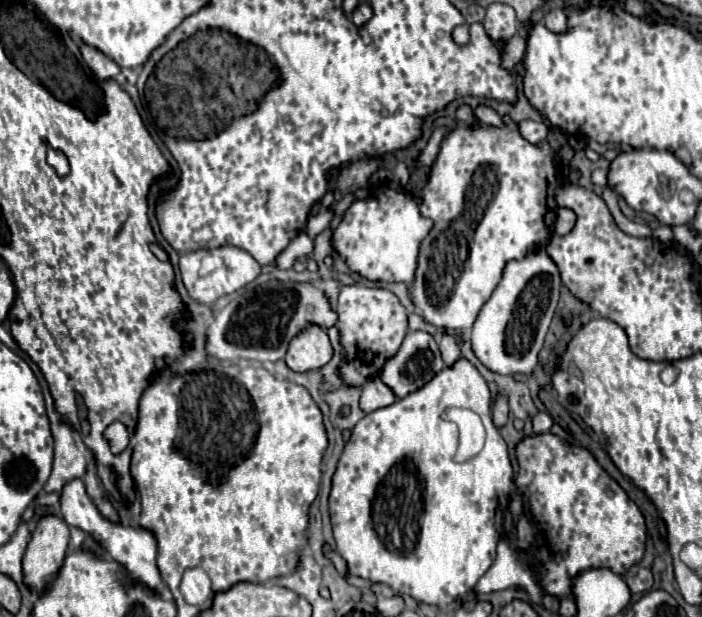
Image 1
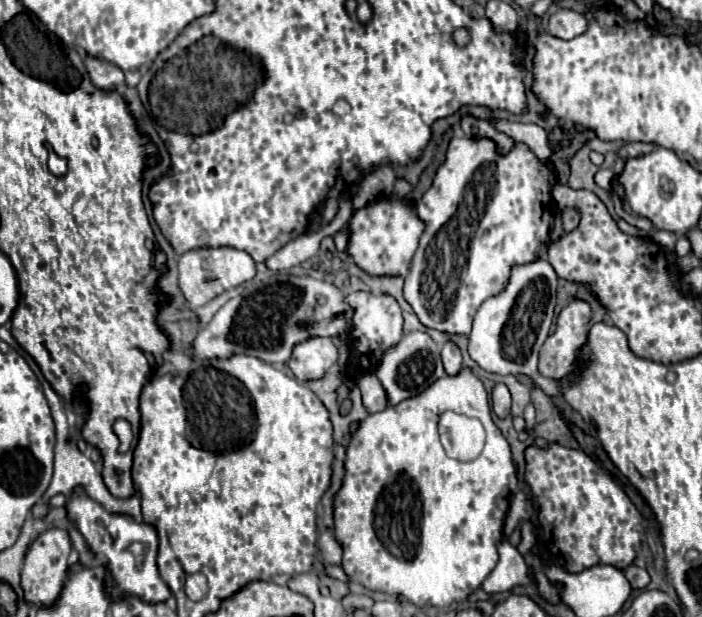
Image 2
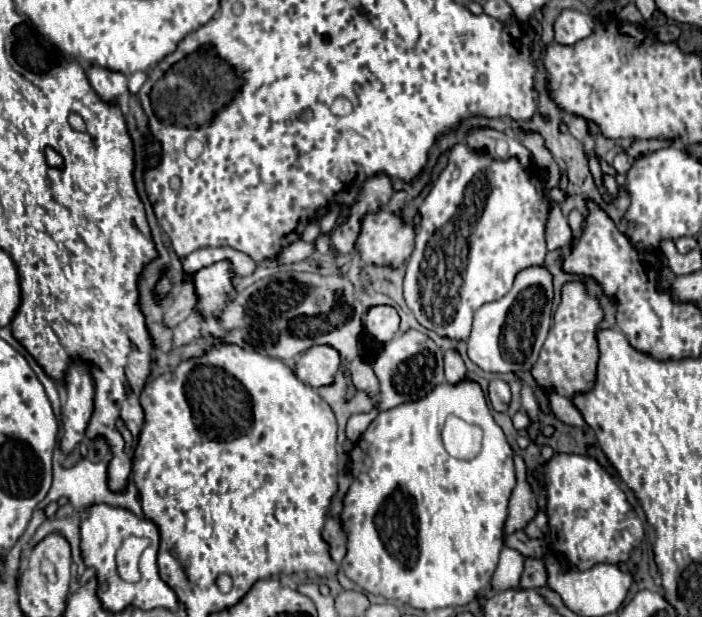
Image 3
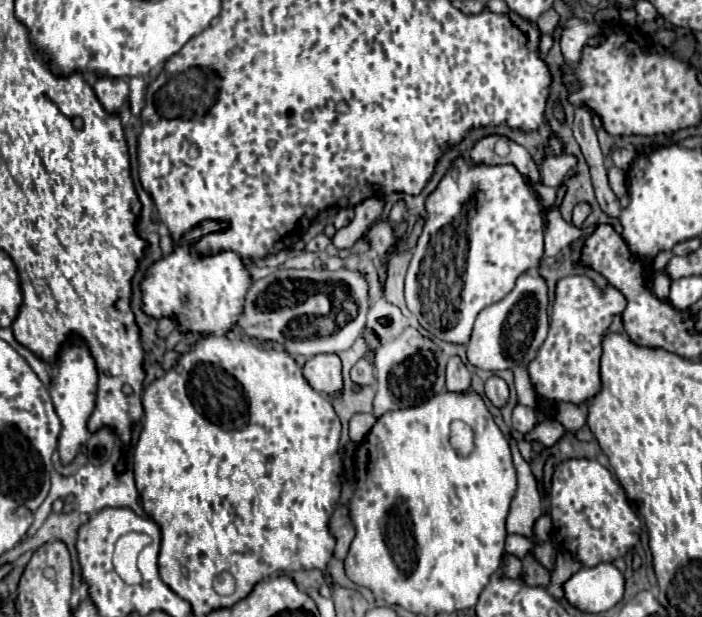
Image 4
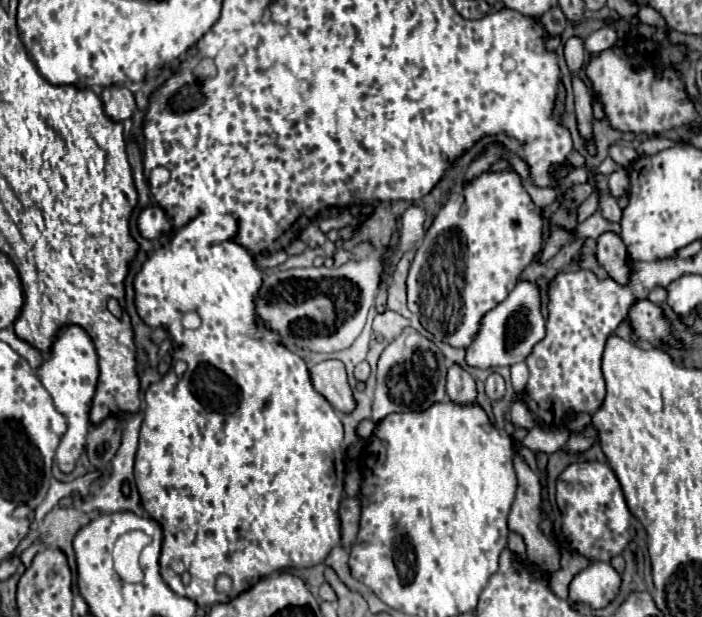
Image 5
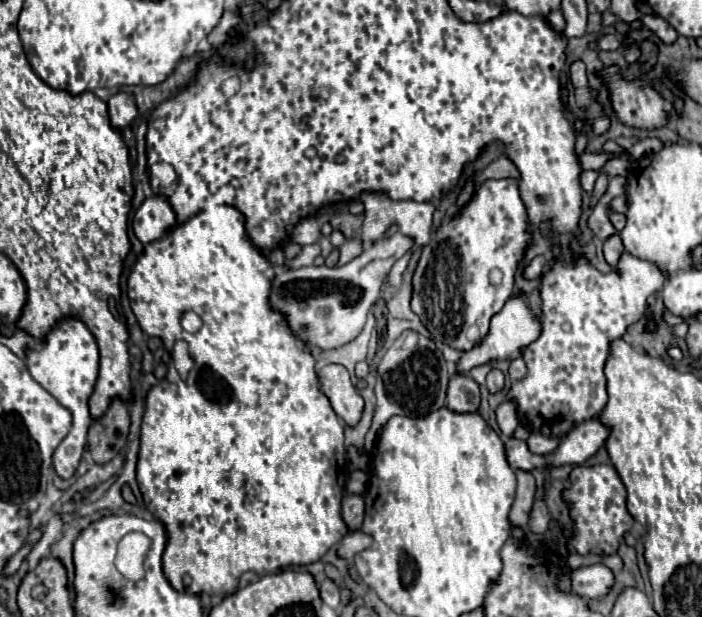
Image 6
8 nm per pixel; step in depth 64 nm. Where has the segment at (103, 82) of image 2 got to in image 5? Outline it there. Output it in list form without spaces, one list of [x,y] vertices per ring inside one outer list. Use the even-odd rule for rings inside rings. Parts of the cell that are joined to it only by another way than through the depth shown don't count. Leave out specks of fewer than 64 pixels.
[[[124,86],[104,88],[104,92],[102,92],[102,102],[104,102],[104,112],[106,112],[114,122],[124,122],[124,120],[132,118],[132,114],[136,112],[134,94],[132,94],[128,88],[124,88]]]

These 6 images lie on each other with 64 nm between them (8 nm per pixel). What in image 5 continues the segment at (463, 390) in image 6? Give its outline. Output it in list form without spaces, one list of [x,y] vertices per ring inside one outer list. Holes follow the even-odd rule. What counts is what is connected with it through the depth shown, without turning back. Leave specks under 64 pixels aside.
[[[452,366],[448,370],[448,384],[446,384],[446,394],[448,400],[460,404],[460,406],[468,406],[476,402],[476,382],[474,378],[460,366]]]

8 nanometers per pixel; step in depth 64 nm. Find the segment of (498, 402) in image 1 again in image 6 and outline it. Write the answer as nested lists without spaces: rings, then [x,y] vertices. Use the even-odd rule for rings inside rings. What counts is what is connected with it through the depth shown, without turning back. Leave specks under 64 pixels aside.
[[[492,368],[486,376],[486,386],[490,392],[498,392],[504,388],[504,374],[498,368]]]

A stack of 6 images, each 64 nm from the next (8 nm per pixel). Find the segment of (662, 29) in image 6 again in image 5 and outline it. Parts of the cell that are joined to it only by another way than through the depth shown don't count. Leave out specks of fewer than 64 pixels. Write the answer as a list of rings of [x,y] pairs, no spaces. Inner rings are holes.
[[[650,6],[640,8],[638,18],[640,18],[640,22],[644,22],[644,24],[648,24],[648,26],[654,26],[654,28],[666,28],[666,20],[664,20],[654,8],[650,8]]]

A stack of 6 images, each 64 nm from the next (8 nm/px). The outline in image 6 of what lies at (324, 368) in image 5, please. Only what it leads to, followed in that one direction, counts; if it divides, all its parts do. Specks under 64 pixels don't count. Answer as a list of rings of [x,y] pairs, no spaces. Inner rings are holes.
[[[338,364],[324,366],[320,370],[320,386],[322,392],[328,396],[334,412],[348,428],[354,428],[364,412],[364,398],[352,386],[348,370]]]

